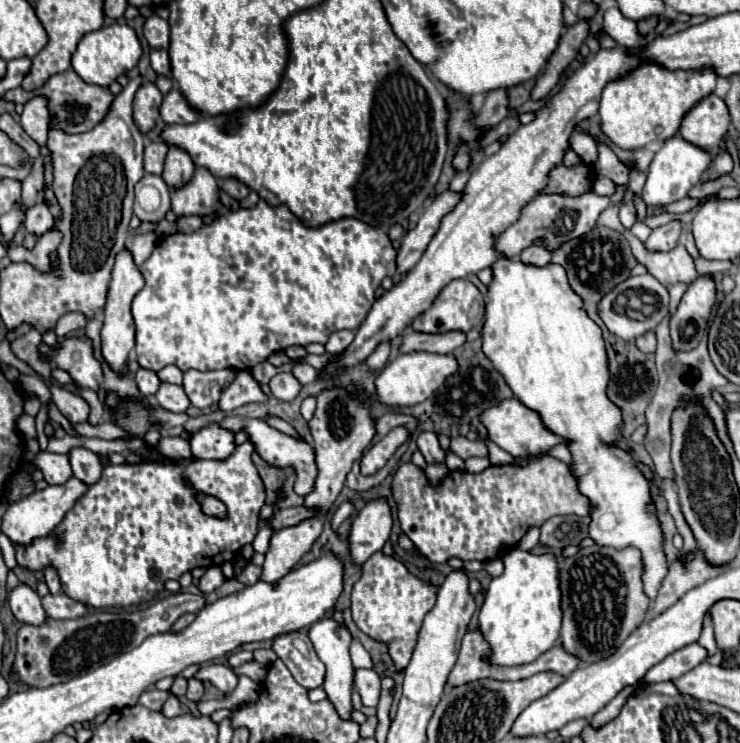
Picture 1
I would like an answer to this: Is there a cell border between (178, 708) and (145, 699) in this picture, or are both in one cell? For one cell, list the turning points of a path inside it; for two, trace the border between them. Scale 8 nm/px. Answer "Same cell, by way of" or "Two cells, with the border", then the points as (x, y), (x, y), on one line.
Two cells, with the border (161, 711), (162, 706), (165, 704), (165, 701), (170, 697), (170, 694)

